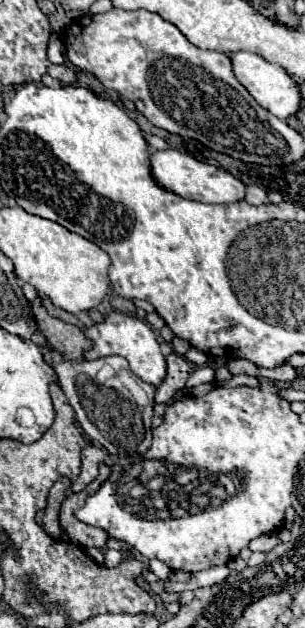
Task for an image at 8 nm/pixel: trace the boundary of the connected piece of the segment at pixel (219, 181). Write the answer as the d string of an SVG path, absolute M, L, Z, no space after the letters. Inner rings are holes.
M177 149L151 151L149 161L151 161L151 175L157 181L157 185L183 199L191 199L199 203L233 203L233 201L241 201L245 195L245 185L239 179L235 179L231 173L217 169L209 163L201 163Z

